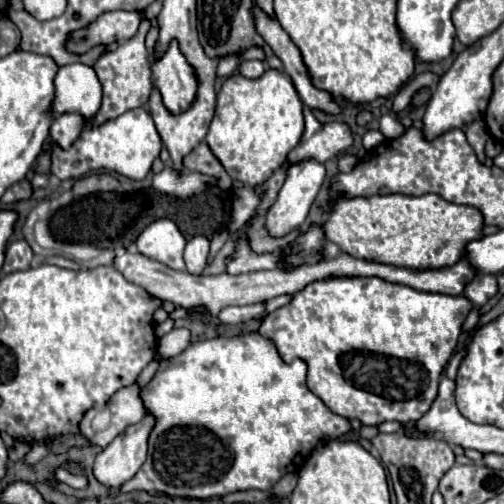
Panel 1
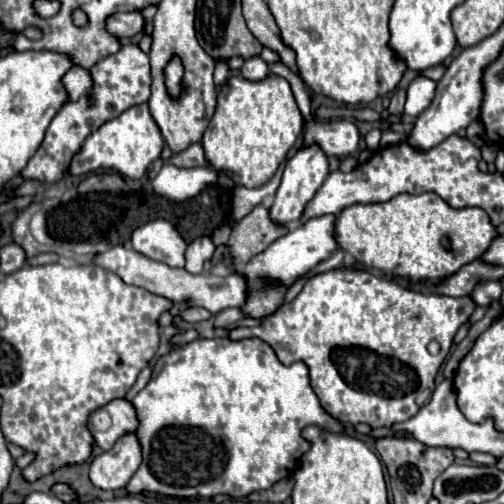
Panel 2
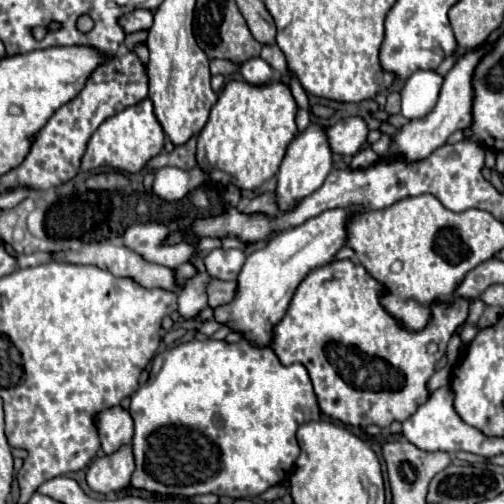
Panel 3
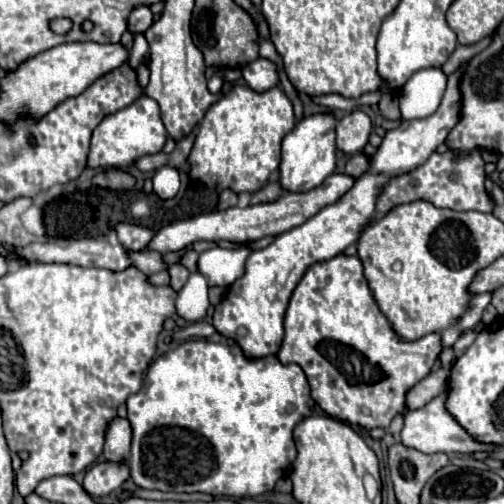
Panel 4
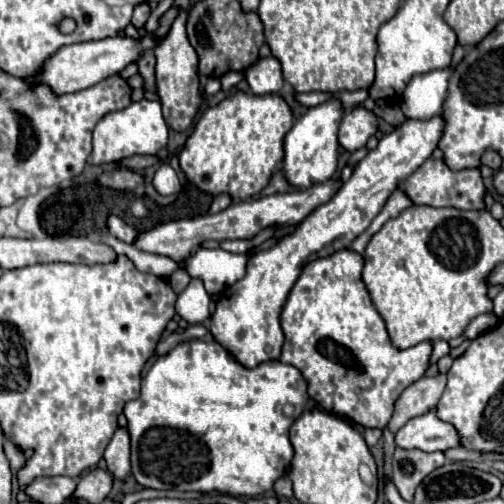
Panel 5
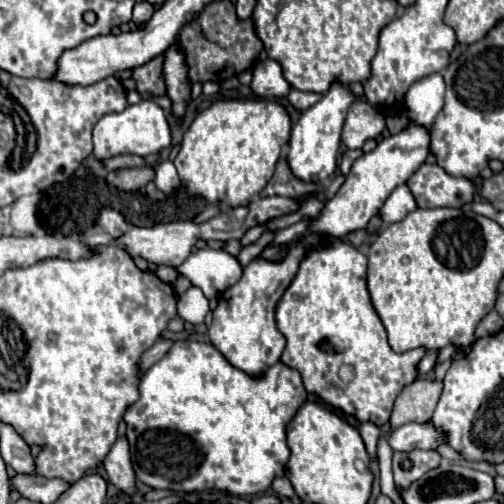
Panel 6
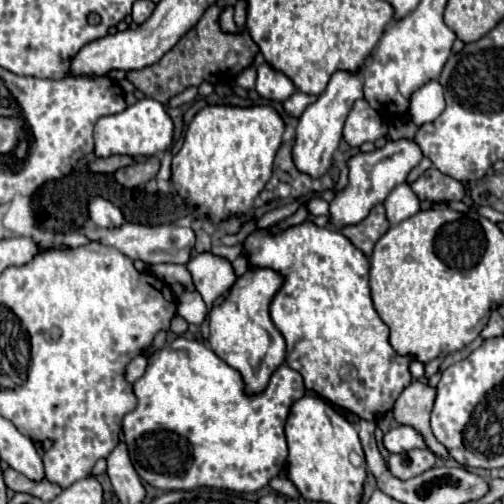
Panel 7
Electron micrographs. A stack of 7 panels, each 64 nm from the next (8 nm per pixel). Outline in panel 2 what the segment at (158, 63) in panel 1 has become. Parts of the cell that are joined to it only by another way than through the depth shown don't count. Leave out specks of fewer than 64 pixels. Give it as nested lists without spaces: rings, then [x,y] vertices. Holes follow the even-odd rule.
[[[172,56],[172,60],[164,68],[164,84],[170,98],[174,100],[182,96],[182,78],[184,78],[184,66],[178,56]]]

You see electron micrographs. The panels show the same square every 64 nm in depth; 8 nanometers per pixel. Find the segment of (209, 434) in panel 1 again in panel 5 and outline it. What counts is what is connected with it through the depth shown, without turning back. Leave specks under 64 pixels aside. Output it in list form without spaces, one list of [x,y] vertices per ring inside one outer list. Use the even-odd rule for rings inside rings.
[[[188,340],[160,356],[142,380],[142,392],[124,406],[132,438],[132,476],[144,488],[196,490],[230,496],[260,496],[290,468],[294,448],[288,430],[308,404],[308,386],[300,370],[268,360],[256,368],[242,366],[218,342]]]

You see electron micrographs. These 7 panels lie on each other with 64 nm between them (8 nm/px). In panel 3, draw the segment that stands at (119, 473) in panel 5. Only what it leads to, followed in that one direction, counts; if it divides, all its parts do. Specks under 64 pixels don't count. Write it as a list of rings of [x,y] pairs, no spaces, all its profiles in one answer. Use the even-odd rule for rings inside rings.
[[[112,406],[106,414],[100,414],[96,420],[96,430],[102,442],[104,454],[116,452],[120,444],[128,444],[134,436],[134,420],[130,412],[122,406]]]

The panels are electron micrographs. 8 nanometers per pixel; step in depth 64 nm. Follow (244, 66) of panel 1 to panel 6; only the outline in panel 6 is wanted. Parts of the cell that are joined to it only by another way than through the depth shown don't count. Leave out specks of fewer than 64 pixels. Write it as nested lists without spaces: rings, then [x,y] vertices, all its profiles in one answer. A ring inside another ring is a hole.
[[[272,58],[260,60],[252,68],[250,88],[260,98],[282,98],[290,92],[290,84],[284,80],[280,64]]]

